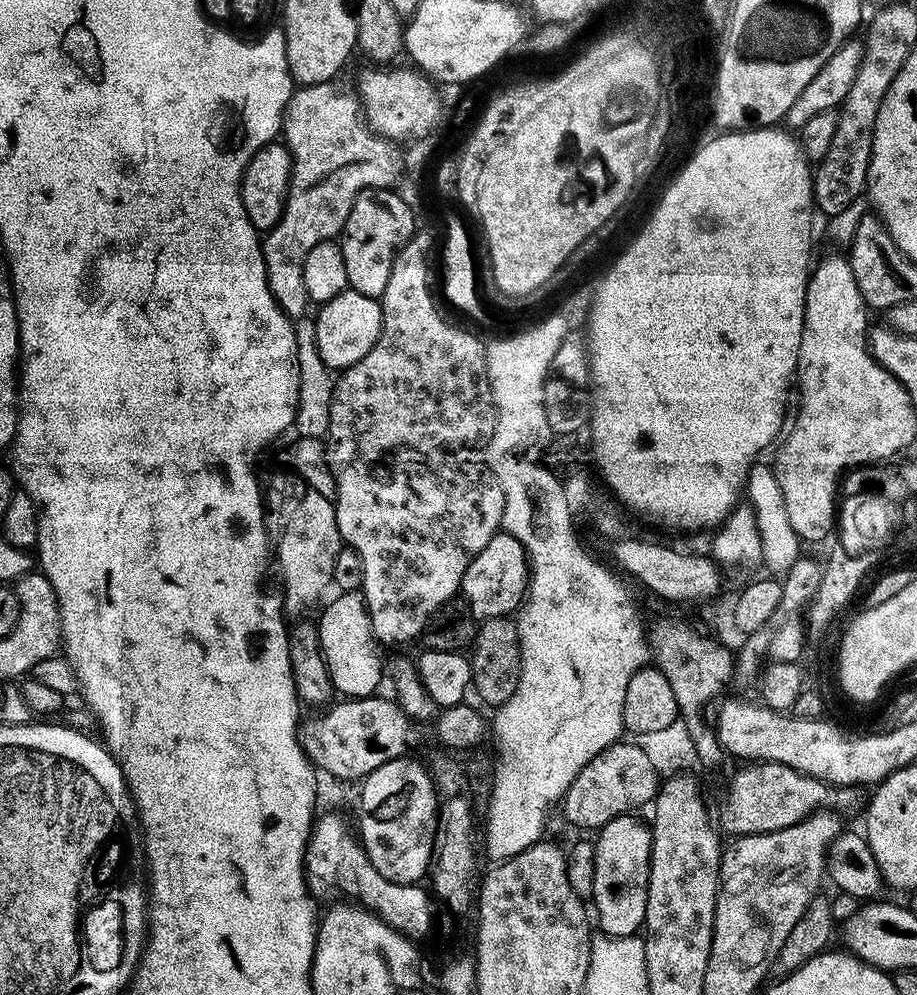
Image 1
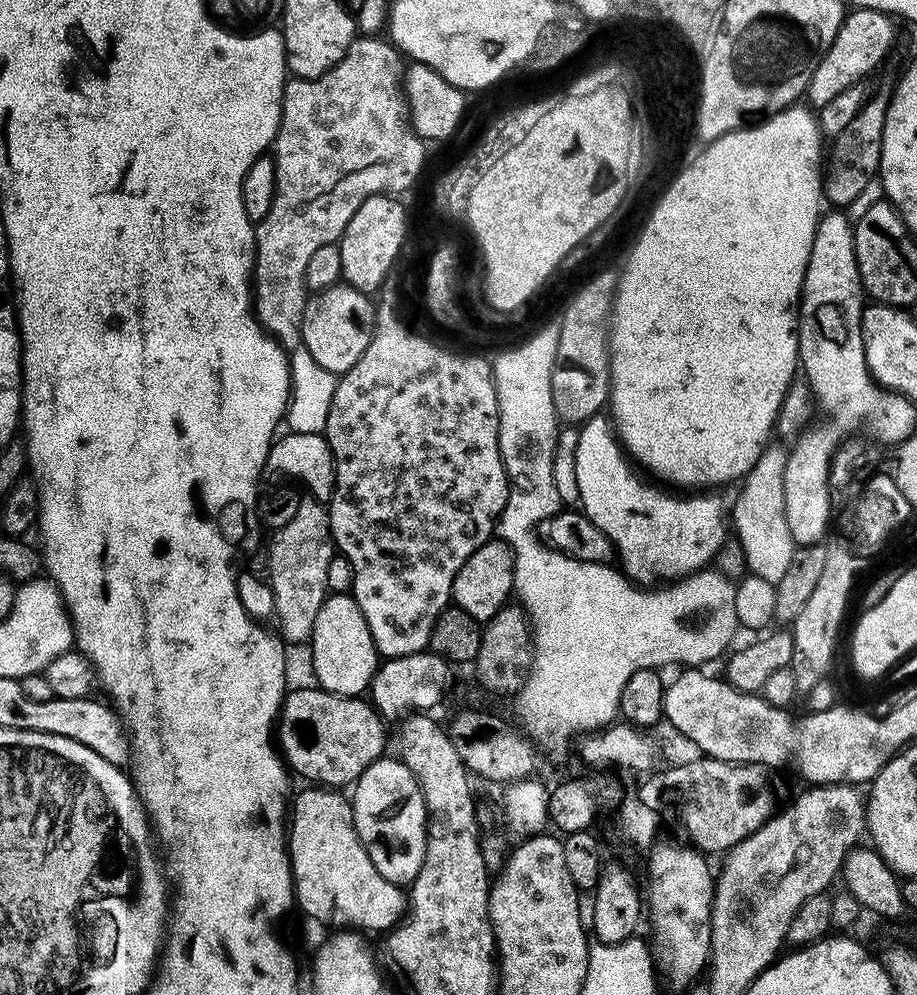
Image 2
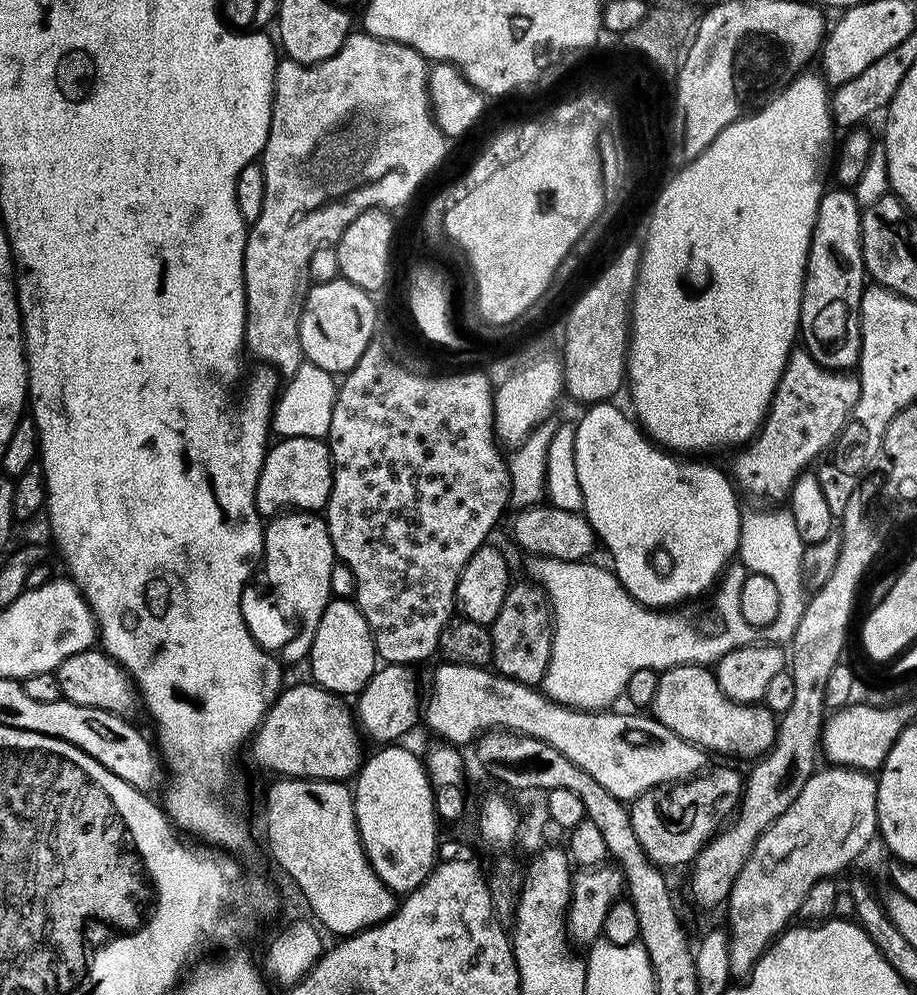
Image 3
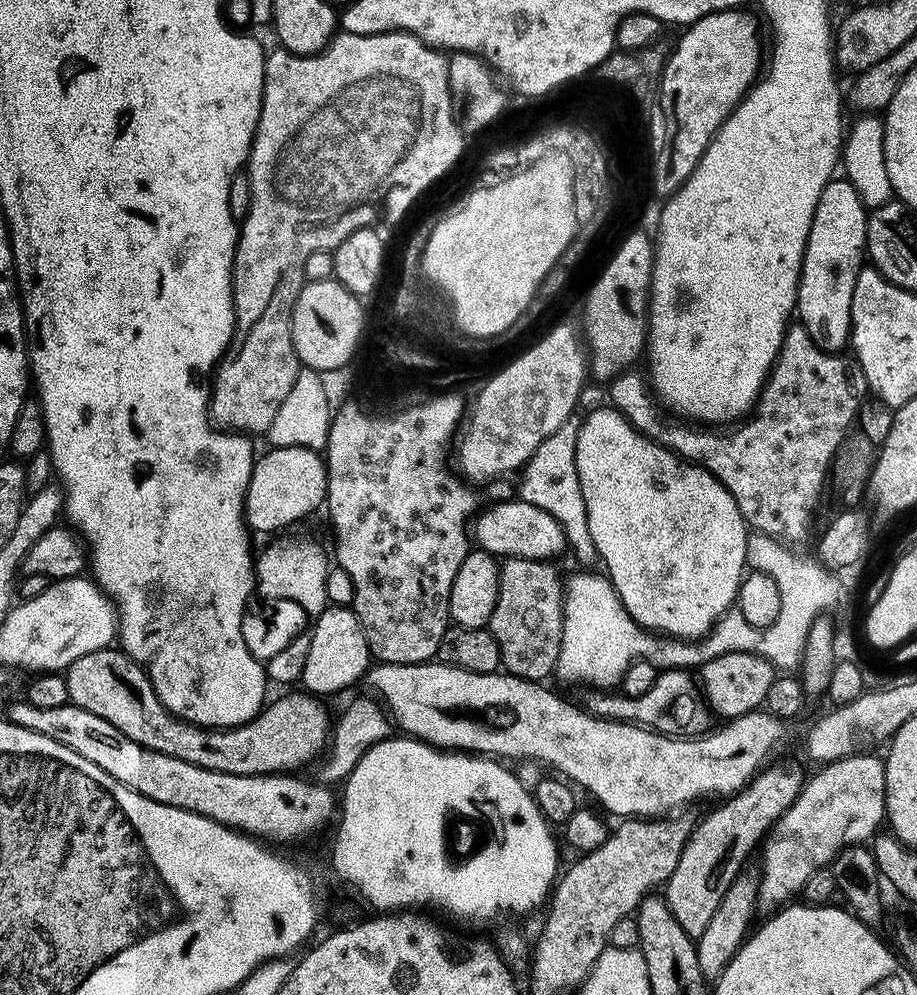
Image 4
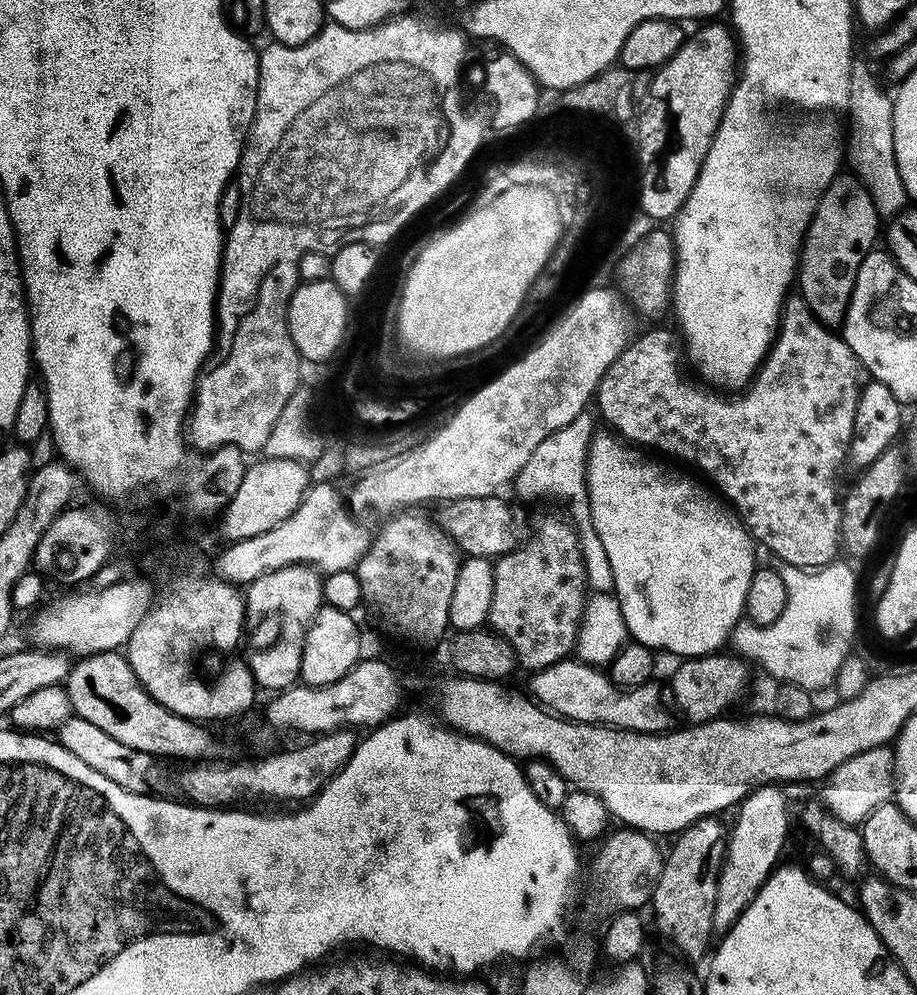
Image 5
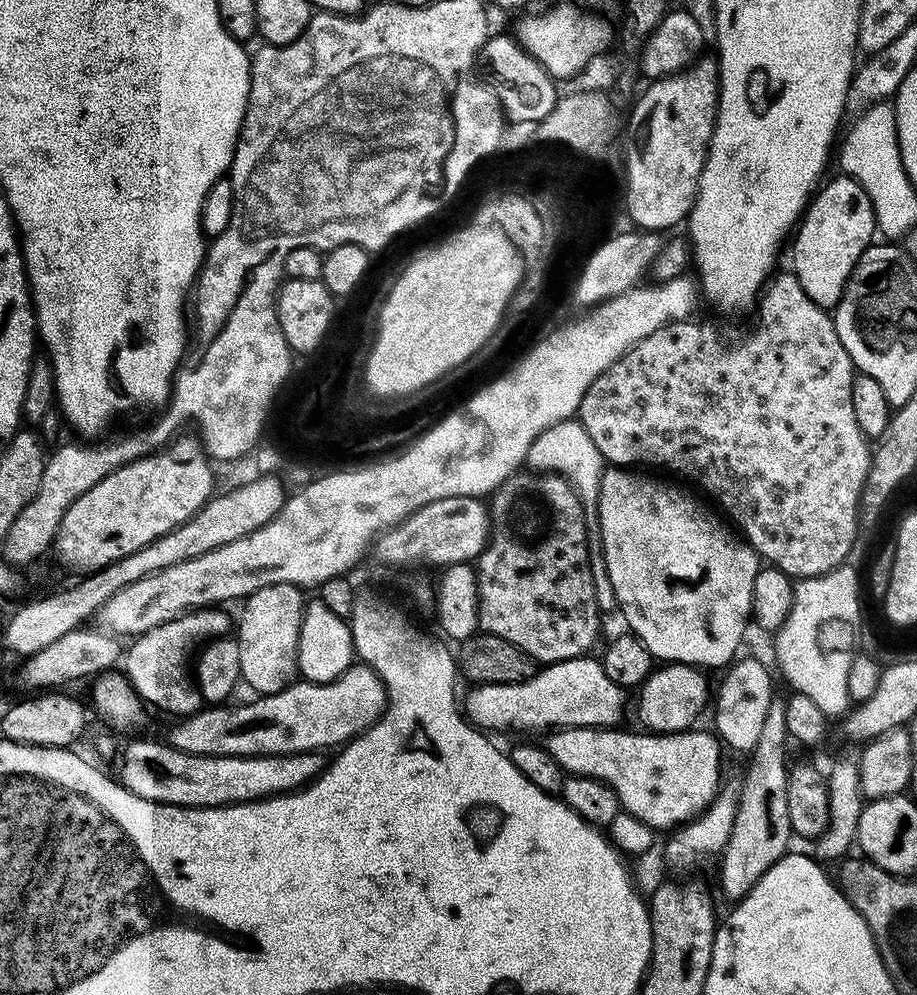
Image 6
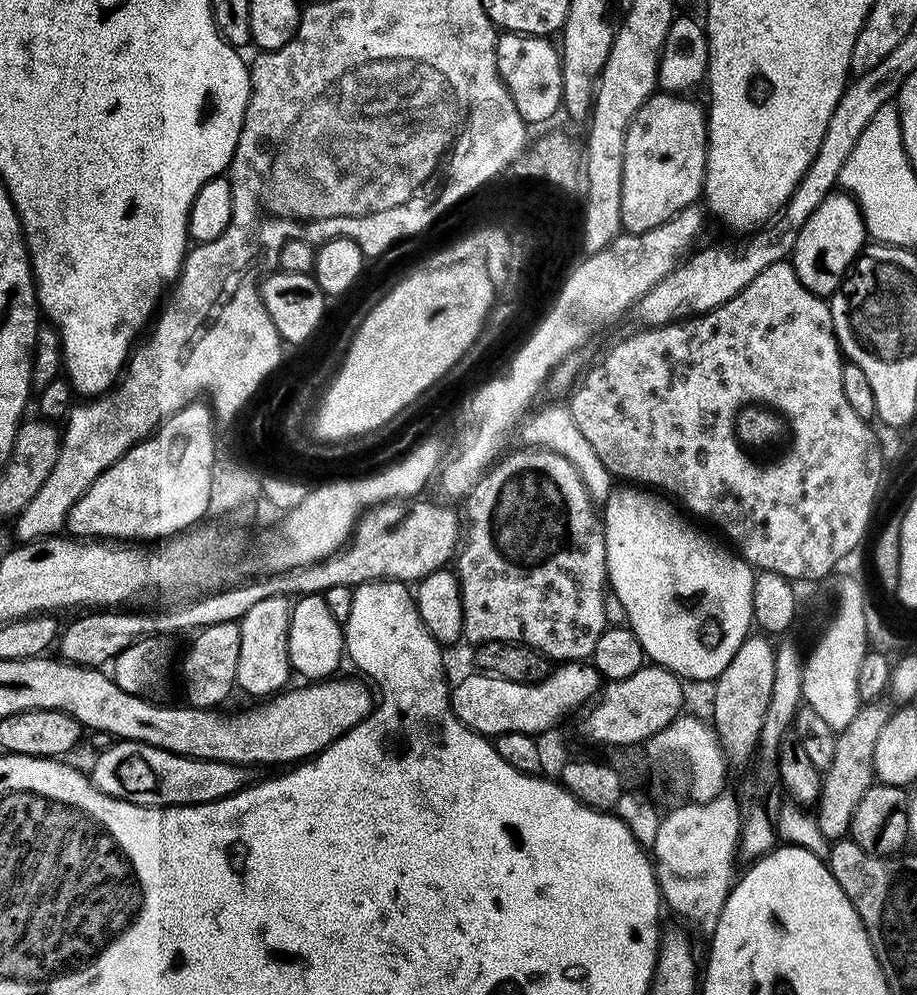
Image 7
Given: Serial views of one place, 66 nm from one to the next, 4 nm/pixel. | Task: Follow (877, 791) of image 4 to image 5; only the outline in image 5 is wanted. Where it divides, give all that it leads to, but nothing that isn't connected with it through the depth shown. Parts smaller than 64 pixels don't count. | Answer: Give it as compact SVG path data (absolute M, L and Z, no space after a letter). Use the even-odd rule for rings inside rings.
M888 746L875 748L874 750L863 751L848 759L842 766L828 778L828 785L822 792L821 799L824 801L825 809L831 812L837 820L849 826L861 825L865 819L880 805L889 803L895 793L895 751Z

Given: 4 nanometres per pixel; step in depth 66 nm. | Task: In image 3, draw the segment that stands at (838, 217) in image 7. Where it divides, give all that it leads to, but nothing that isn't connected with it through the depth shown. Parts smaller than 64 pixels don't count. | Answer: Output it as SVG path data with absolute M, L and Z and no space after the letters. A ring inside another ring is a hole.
M836 186L820 198L818 214L808 247L804 289L800 303L802 344L823 368L852 370L860 358L860 303L866 273L860 245L860 213L855 195Z

